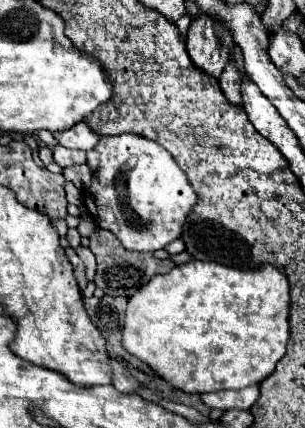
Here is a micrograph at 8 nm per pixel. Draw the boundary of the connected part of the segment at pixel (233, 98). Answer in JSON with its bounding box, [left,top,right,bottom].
[220,48,242,106]

